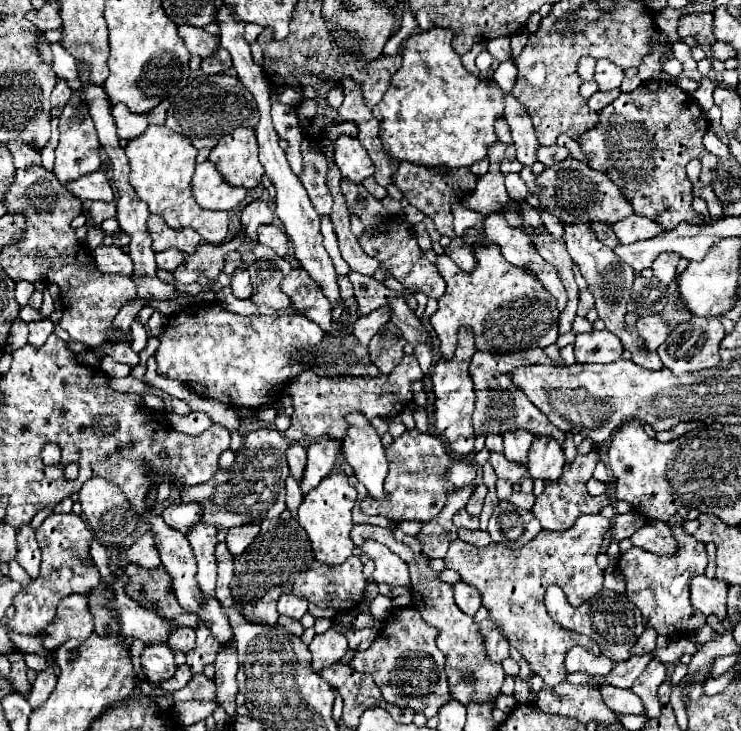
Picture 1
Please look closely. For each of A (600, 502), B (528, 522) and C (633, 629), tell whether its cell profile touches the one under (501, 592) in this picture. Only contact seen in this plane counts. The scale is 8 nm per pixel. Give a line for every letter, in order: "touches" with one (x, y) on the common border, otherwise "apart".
A: touches (573, 525)
B: touches (521, 545)
C: touches (563, 625)

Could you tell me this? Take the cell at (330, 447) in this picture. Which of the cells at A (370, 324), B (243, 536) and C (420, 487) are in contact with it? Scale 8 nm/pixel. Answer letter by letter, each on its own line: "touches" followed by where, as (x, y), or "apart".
A: apart
B: apart
C: apart

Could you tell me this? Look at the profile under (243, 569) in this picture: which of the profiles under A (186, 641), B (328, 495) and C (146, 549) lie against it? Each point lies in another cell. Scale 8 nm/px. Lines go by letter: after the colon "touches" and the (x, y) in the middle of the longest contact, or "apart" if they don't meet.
A: apart
B: touches (308, 537)
C: apart

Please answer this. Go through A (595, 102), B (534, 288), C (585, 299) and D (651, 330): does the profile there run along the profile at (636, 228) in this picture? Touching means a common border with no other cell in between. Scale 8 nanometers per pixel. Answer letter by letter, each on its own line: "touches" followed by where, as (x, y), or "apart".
A: apart
B: apart
C: apart
D: apart

